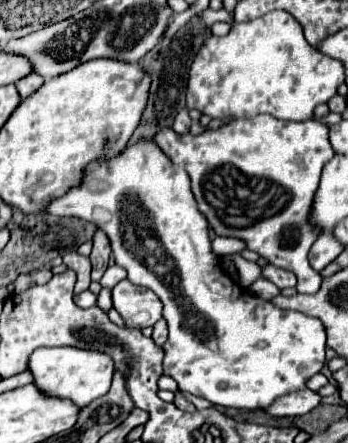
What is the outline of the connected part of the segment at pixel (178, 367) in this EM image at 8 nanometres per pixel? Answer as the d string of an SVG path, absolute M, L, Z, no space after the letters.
M139 140L111 160L93 160L83 170L79 186L53 200L47 212L97 224L109 236L115 262L127 270L129 280L151 288L161 298L163 318L169 324L169 338L163 344L163 372L177 380L179 390L219 406L267 410L279 396L303 390L307 380L325 366L325 332L321 320L295 310L281 310L235 286L233 278L221 270L219 258L211 252L207 218L195 204L187 172L177 172L155 142Z

